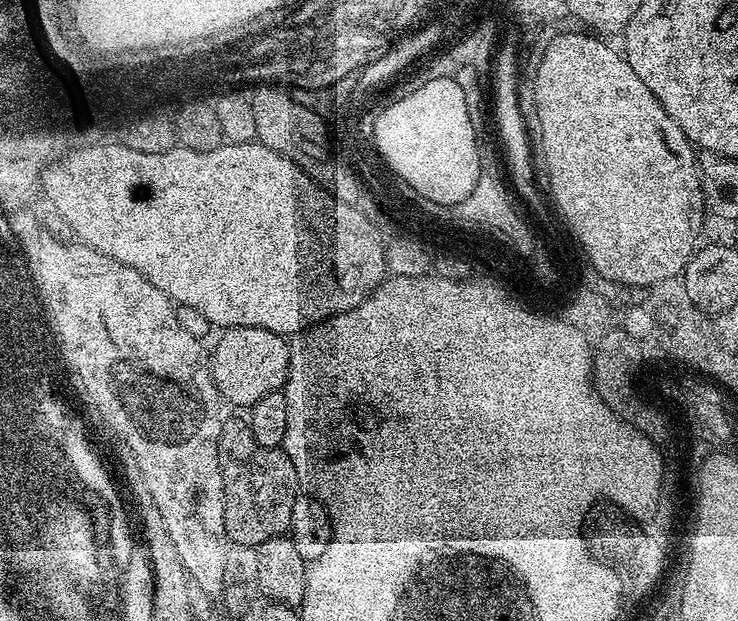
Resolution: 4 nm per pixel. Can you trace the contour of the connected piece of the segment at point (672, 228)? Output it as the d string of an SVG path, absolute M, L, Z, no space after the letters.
M596 34L589 39L584 39L582 36L564 36L564 39L560 40L554 38L542 54L535 79L534 102L537 103L539 122L542 125L542 149L546 152L549 180L554 183L560 204L563 204L564 212L568 213L572 224L576 225L577 232L580 232L581 239L584 239L584 244L592 254L592 260L597 262L604 273L632 283L647 283L649 280L659 279L668 282L679 277L701 243L700 227L704 224L706 209L704 191L700 186L698 152L692 141L686 138L678 122L674 122L674 118L666 114L662 102L658 102L658 98L650 94L650 86L646 86L646 82L642 82L642 78L634 74L634 70L623 55L599 39L603 40Z

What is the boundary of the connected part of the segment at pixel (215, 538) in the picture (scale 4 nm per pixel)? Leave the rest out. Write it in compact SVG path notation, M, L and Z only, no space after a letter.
M12 212L12 220L9 224L16 224L16 229L12 231L12 236L15 239L20 239L21 244L24 245L23 255L33 263L30 271L35 271L36 277L31 279L31 283L34 284L40 280L39 288L44 288L44 296L48 296L48 304L52 304L52 320L57 321L51 335L57 337L63 343L64 353L67 353L66 368L72 374L75 387L84 395L85 402L100 415L101 422L105 424L103 427L109 433L123 437L128 445L131 445L131 452L135 453L136 459L140 461L145 480L148 480L149 487L156 497L156 503L160 505L160 511L163 513L165 523L168 524L168 530L172 533L172 538L176 542L177 548L180 549L180 555L184 557L187 569L192 570L192 576L196 576L202 590L206 590L208 595L217 598L223 597L222 578L226 567L226 550L230 541L226 534L224 491L222 490L222 474L220 473L220 463L218 462L218 438L220 437L220 426L222 423L222 415L220 416L222 397L216 391L216 384L212 380L209 357L206 355L205 349L204 352L200 349L202 347L201 341L195 340L190 334L186 334L186 329L178 323L176 305L168 299L168 296L162 290L158 290L158 286L154 286L146 278L142 278L142 274L138 274L138 270L134 270L125 264L120 264L114 258L110 258L85 244L56 240L52 236L40 236L40 232L36 232L36 228L24 228L24 220L20 220L20 216L16 216L16 212Z

